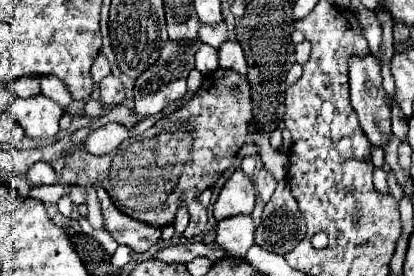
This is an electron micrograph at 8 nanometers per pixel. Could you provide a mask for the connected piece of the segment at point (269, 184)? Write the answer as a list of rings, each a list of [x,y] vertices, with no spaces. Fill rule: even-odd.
[[[261,167],[259,173],[257,173],[257,177],[255,177],[255,185],[257,185],[257,189],[259,189],[259,195],[261,195],[263,203],[267,203],[267,201],[271,199],[273,191],[275,191],[277,181],[275,181],[275,177],[273,177],[265,167]]]

